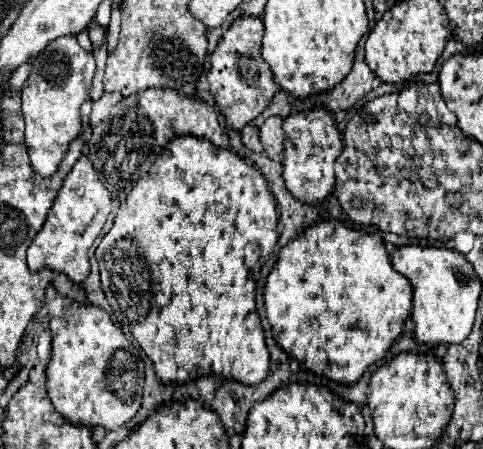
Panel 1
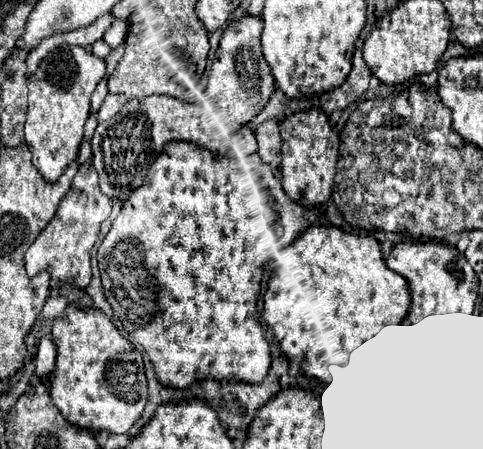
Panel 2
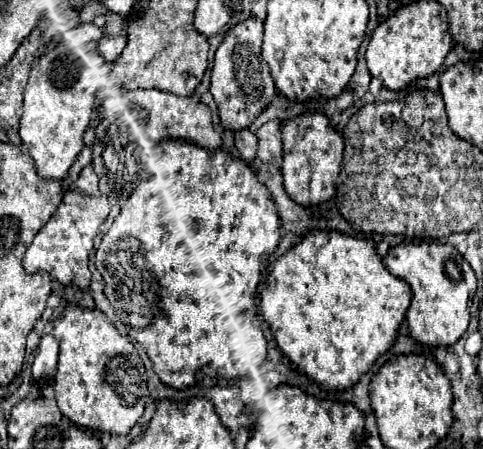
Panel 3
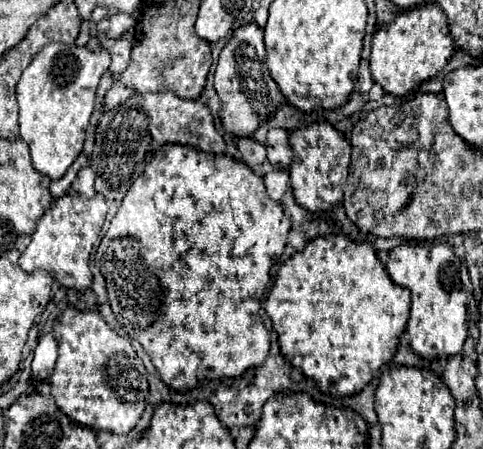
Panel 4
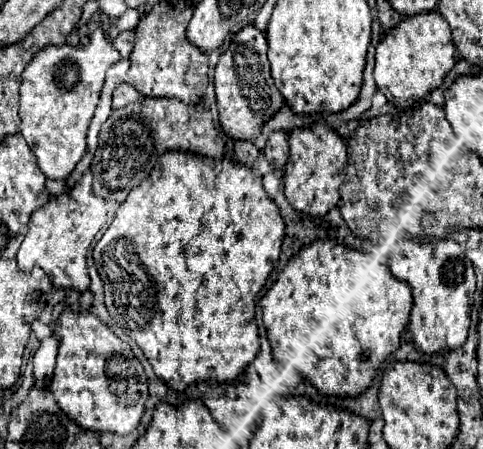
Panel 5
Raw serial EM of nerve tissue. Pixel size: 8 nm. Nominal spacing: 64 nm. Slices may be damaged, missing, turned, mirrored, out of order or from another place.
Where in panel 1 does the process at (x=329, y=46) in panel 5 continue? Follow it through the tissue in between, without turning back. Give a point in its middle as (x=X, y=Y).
(x=318, y=16)

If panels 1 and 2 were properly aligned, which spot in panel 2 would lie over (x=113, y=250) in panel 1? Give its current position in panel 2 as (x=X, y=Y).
(x=114, y=253)

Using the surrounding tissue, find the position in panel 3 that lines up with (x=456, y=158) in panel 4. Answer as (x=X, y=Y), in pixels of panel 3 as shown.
(x=455, y=162)

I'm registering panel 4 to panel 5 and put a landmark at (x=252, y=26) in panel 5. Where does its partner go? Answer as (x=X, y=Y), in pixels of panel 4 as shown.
(x=253, y=23)

